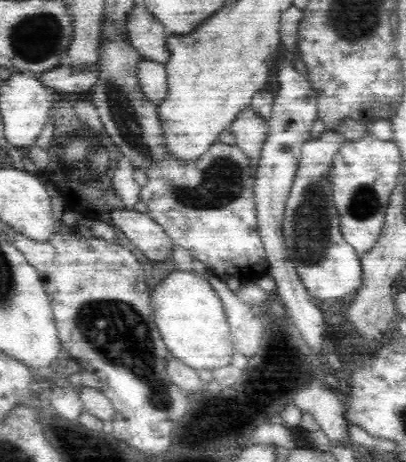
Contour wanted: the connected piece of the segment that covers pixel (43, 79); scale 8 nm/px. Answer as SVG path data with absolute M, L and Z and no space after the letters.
M59 66L49 71L32 74L33 78L49 92L56 91L57 94L66 97L73 97L79 94L88 94L89 88L95 83L95 71L91 70L86 74L71 72L65 66Z

